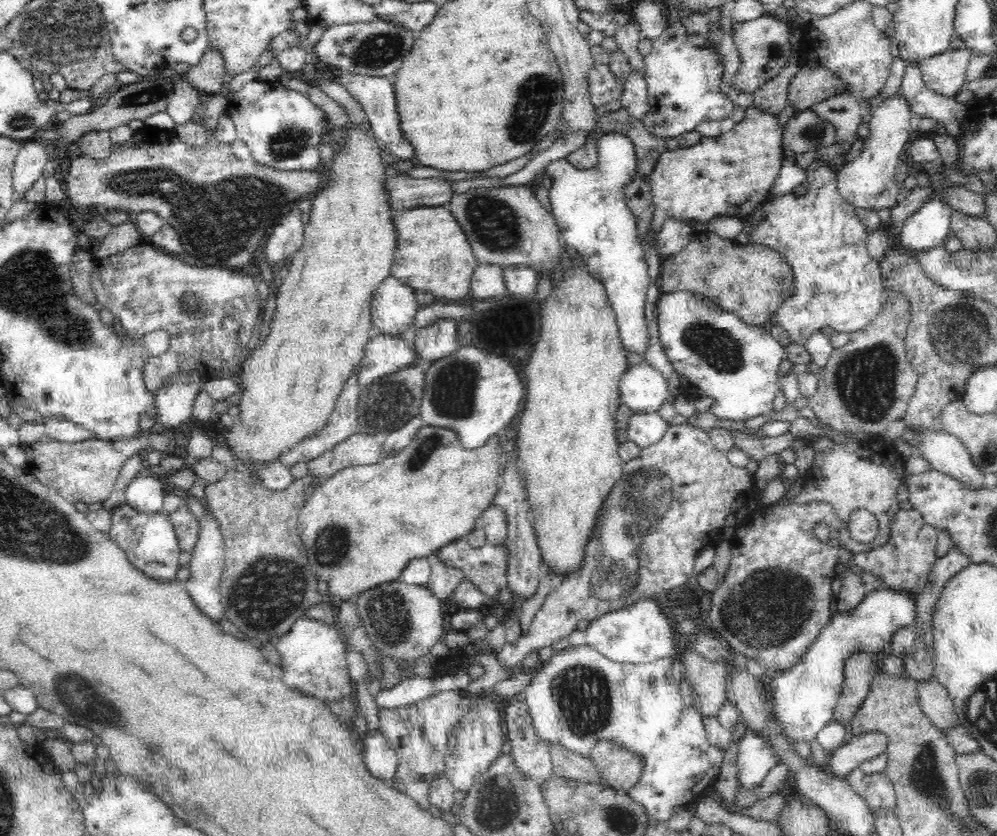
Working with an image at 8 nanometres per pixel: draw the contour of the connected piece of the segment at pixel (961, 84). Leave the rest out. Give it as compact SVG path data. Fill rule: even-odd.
M960 45L958 49L949 48L942 52L942 54L922 61L920 64L921 77L924 79L925 85L938 94L943 94L948 96L948 98L955 98L960 91L965 89L965 74L970 58L973 55L968 47Z

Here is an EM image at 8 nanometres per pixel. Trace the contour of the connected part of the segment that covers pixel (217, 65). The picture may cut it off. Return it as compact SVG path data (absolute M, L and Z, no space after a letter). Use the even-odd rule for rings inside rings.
M209 46L200 62L191 66L183 77L198 91L209 94L218 94L222 90L225 62L223 54L214 46Z

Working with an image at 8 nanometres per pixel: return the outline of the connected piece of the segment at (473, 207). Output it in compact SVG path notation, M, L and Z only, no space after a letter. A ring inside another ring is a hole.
M526 186L476 188L456 193L447 207L464 228L479 264L526 266L538 273L552 272L565 252L561 232L555 218Z

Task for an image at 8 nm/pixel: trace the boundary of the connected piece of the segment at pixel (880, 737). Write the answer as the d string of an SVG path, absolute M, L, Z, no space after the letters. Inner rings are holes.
M884 734L849 735L846 744L828 754L825 769L836 777L846 779L850 772L858 767L861 762L885 753L887 753L887 750Z

